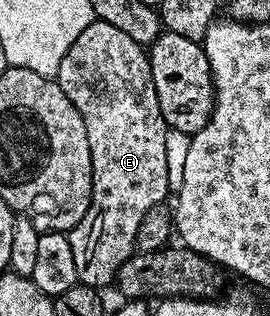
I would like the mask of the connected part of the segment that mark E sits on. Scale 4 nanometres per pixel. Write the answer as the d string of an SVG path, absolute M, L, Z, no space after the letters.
M94 18L87 23L86 29L76 38L76 42L72 42L68 54L64 54L64 58L58 67L56 79L60 90L64 90L64 94L68 94L68 102L72 102L72 106L76 106L76 110L80 110L80 114L84 118L84 126L88 130L88 142L90 143L90 153L92 154L90 205L84 214L84 218L80 218L77 226L71 228L68 233L72 242L72 258L76 262L76 274L79 281L87 284L90 288L102 290L105 289L105 284L113 285L117 281L120 266L124 266L126 259L135 255L136 234L145 212L150 207L163 203L167 199L165 196L169 197L171 195L172 191L168 182L168 150L166 149L166 133L168 129L164 118L160 114L160 98L156 98L156 86L152 82L152 70L150 69L150 57L147 49L143 45L132 42L132 38L128 38L128 34L124 34L124 30L116 30L116 26L112 26L108 22Z

